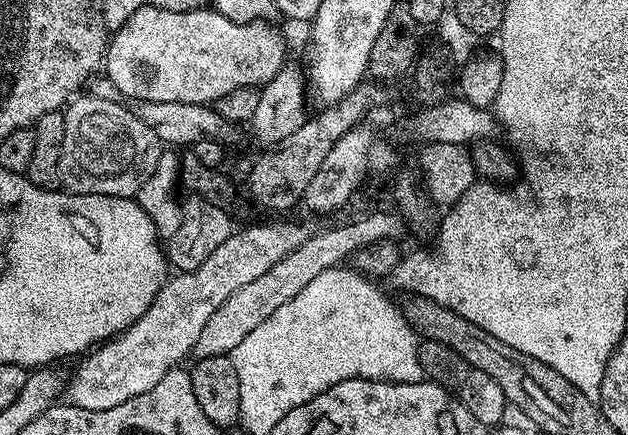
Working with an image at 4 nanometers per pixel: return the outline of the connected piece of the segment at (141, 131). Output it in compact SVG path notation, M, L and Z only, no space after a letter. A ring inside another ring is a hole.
M75 96L64 109L64 143L58 164L61 184L71 193L135 198L149 176L157 170L157 160L164 150L157 131L138 118L133 108L125 109L121 100L118 102L109 101L106 97L82 96Z

